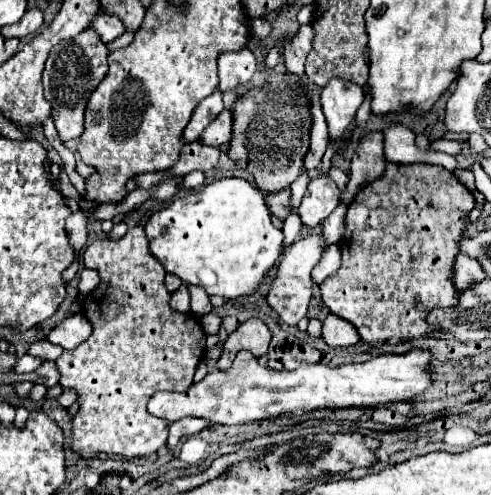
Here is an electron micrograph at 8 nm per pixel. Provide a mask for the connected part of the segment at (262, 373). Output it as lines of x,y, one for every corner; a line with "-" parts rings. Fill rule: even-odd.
412,349
404,355
378,355
364,363
348,363
340,367
328,367
324,363
306,363
294,371
272,371
270,367
264,367
250,351
240,351
228,371
212,369
208,375
192,383
192,387
184,393
176,391
158,391
148,401
148,411
156,417
166,419
168,423
174,423
182,417
202,417
210,423
220,425
238,425
238,423
252,423
262,419
280,417
284,413
294,411
314,411
314,409
344,409
344,407
378,407
386,403
398,403
398,401
410,401
416,395
424,393
432,385
432,353
428,349

